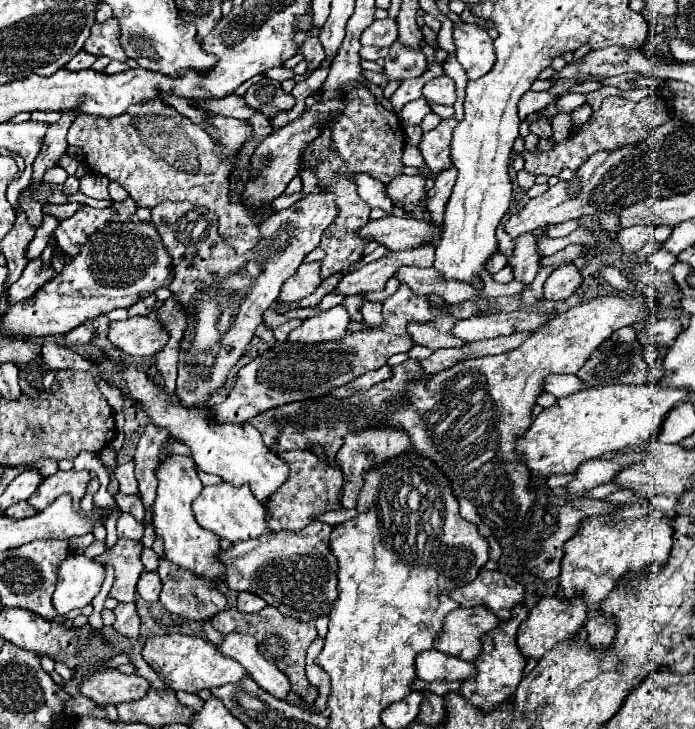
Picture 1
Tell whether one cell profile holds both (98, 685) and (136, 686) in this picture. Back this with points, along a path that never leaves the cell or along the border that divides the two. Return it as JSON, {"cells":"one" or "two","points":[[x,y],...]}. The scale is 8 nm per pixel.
{"cells":"one","points":[[118,687]]}

